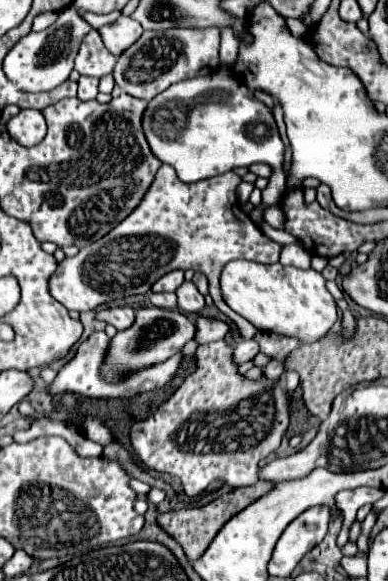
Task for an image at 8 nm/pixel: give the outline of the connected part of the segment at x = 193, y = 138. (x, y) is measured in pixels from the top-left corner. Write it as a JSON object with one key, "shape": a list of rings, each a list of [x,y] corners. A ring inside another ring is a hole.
{"shape":[[[219,68],[209,76],[189,78],[169,86],[149,102],[143,114],[143,130],[153,154],[161,162],[171,164],[181,182],[197,182],[253,162],[269,164],[273,176],[269,178],[261,204],[249,214],[257,226],[263,222],[263,210],[279,204],[285,192],[285,144],[273,114],[231,70]]]}

